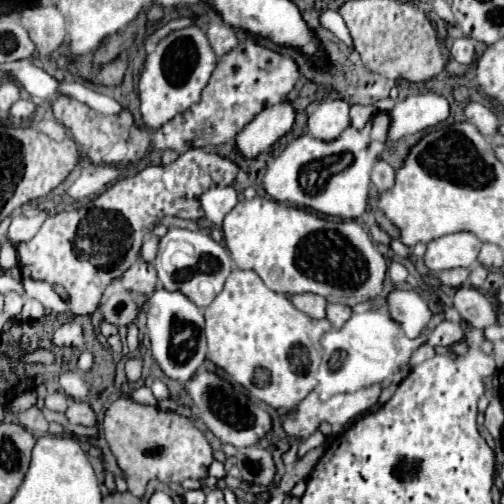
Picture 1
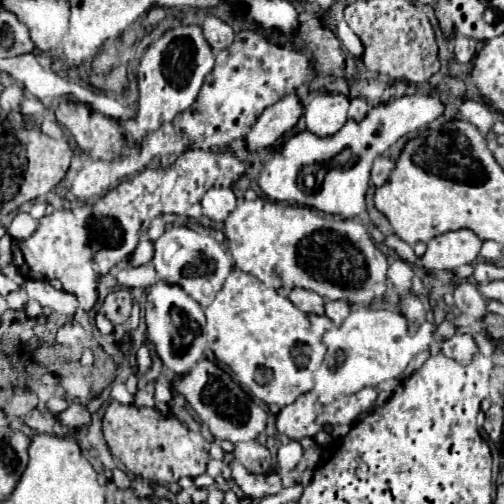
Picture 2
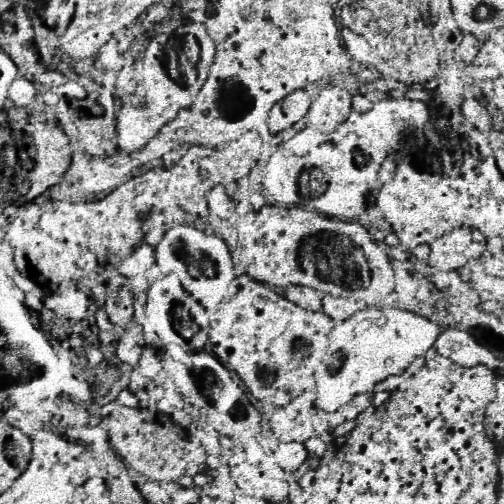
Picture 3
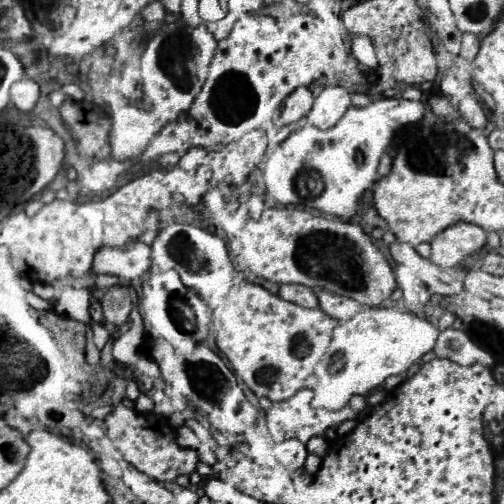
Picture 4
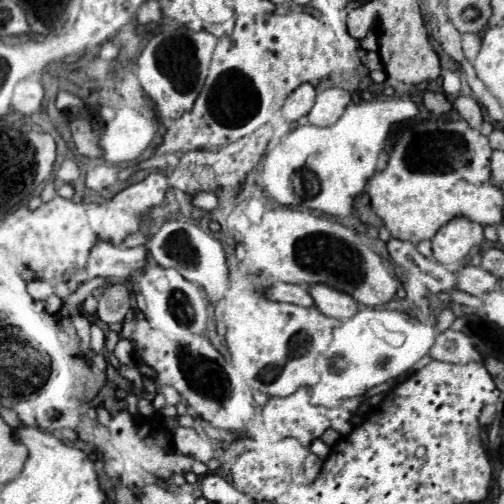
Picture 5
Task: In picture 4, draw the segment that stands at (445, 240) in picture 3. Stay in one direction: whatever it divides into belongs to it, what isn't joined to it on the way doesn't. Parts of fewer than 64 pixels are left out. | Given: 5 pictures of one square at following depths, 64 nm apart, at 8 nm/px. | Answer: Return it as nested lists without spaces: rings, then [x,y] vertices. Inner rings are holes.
[[[454,222],[432,240],[430,260],[442,268],[458,266],[472,252],[486,244],[486,230],[470,222]]]

